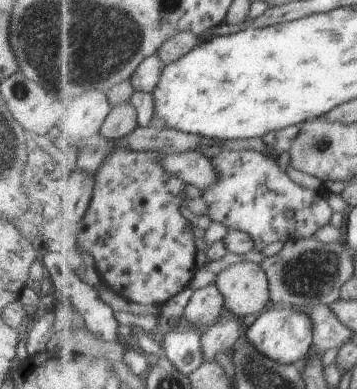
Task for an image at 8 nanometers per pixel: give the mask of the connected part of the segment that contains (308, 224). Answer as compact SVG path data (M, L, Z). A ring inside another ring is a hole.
M258 149L222 150L211 155L212 167L218 171L218 183L202 190L205 215L222 223L229 231L246 231L254 239L257 250L268 244L312 238L314 233L332 221L332 207L327 193L310 191L296 185L277 161Z

